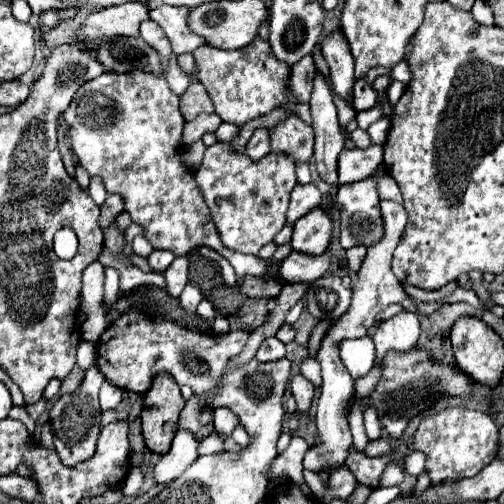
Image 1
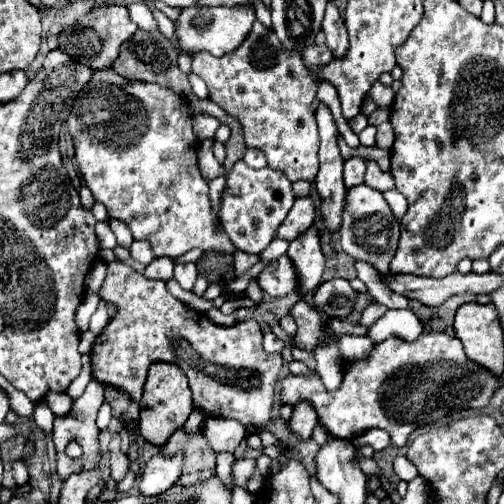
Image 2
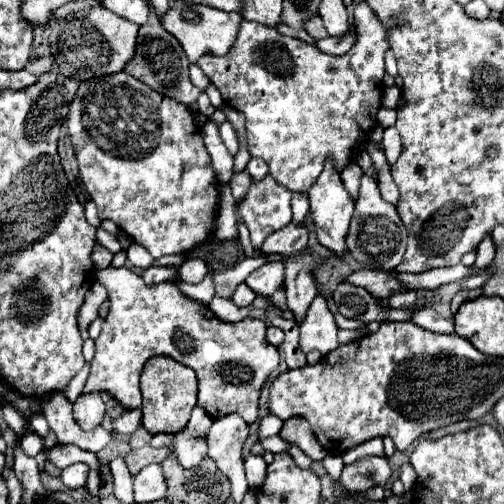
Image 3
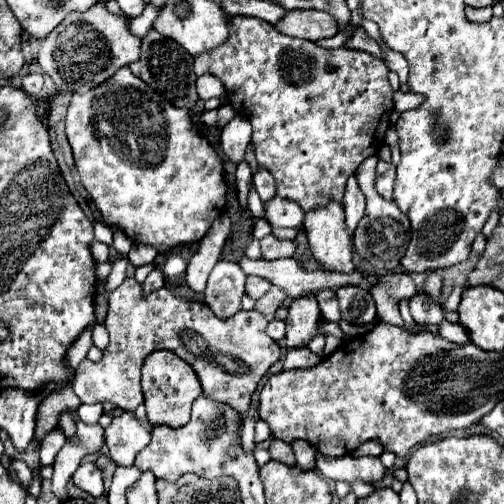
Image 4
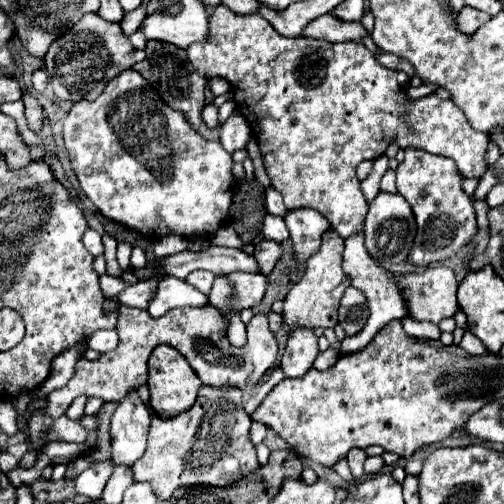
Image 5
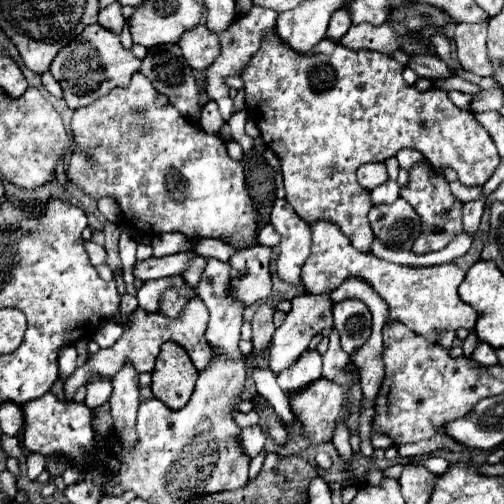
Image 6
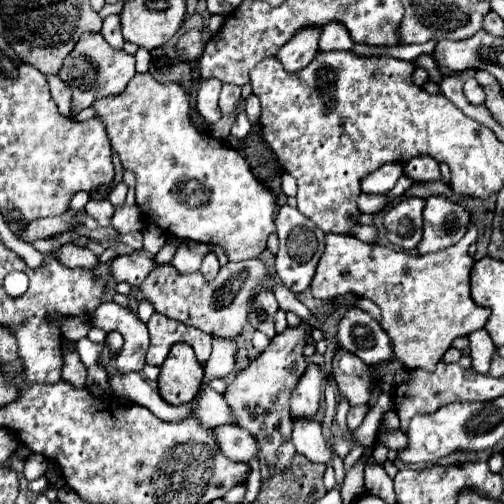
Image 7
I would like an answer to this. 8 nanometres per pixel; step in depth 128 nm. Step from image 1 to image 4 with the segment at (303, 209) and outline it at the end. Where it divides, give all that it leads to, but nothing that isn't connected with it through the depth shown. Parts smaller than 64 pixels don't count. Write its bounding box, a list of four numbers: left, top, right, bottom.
[260,234,296,260]

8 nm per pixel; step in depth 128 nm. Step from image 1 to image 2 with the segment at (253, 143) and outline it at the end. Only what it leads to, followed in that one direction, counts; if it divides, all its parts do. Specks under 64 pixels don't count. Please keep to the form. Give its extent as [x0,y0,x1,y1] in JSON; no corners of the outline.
[244,148,266,168]

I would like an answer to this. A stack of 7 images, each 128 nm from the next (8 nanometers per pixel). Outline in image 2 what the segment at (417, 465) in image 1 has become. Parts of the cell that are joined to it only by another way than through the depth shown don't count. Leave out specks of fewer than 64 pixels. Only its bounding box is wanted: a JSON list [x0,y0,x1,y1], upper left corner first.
[394,456,418,482]

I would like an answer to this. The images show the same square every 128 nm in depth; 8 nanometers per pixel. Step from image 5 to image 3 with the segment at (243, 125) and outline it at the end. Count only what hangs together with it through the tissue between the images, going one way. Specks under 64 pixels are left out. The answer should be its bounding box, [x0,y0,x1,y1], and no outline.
[220,122,238,154]

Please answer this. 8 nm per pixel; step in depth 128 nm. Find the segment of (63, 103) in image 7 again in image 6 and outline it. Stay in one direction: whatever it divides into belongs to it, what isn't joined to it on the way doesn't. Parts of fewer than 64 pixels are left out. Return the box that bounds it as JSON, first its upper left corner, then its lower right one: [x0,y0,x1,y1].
[42,72,62,98]

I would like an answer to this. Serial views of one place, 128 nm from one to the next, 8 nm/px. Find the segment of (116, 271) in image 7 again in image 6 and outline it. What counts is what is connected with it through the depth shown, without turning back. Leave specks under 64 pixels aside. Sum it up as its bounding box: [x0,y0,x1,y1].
[134,252,196,280]

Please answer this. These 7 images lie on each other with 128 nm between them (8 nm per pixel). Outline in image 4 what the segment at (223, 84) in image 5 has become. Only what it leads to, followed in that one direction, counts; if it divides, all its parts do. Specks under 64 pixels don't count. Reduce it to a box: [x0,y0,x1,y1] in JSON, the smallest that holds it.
[196,74,224,100]

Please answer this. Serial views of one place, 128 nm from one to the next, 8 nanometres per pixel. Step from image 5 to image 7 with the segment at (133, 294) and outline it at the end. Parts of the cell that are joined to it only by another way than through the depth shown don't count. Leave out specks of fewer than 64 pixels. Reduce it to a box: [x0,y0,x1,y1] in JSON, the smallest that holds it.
[92,302,150,372]

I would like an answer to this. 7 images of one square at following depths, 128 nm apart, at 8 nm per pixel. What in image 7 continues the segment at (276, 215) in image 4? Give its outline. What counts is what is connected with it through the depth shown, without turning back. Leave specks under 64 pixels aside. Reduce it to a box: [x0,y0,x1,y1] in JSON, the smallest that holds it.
[310,220,490,370]

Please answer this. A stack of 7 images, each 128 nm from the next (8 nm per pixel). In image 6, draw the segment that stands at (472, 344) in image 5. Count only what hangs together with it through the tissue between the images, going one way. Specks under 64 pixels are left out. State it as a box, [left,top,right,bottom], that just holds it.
[470,342,498,366]

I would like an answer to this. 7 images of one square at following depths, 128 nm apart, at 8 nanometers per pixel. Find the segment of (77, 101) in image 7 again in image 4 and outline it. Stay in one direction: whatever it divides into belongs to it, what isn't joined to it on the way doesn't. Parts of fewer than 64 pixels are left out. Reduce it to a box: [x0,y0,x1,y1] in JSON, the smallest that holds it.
[38,4,140,92]

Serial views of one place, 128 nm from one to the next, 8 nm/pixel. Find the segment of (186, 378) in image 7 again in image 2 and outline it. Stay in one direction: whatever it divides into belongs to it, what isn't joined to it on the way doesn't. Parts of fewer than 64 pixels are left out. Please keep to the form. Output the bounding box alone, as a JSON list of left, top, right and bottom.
[140,362,194,448]

